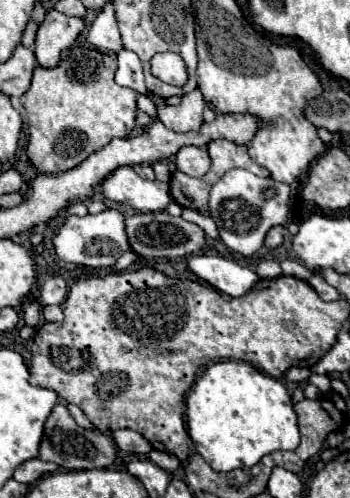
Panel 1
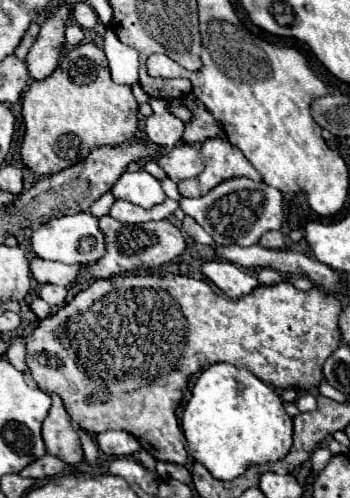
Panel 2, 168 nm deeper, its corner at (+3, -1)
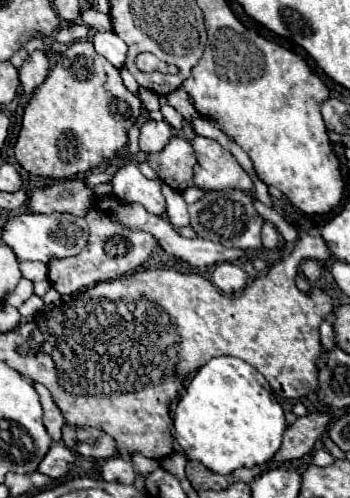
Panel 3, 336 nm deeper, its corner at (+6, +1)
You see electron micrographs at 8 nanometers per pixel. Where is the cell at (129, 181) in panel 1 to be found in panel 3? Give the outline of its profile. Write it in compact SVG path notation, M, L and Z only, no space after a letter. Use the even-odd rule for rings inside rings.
M134 162L124 164L112 178L114 196L126 204L142 204L148 212L162 216L166 202L160 192L160 180L148 180Z

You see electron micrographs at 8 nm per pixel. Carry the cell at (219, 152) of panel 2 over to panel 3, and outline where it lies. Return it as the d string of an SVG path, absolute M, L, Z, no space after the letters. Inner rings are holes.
M196 136L192 140L198 164L194 168L194 186L208 192L208 190L226 190L226 188L240 188L252 190L250 176L240 168L236 158L222 148L216 140Z

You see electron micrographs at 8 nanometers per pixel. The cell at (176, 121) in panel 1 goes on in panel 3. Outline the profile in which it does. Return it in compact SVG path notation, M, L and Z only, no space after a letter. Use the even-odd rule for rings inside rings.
M148 120L140 130L140 150L146 154L160 152L172 138L172 126L166 120Z

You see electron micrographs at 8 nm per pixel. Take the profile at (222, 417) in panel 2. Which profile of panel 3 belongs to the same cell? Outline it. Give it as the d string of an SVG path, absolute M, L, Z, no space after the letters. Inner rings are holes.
M218 356L204 364L192 378L174 412L174 428L176 442L180 444L188 460L198 460L216 474L230 474L238 468L252 468L256 464L268 462L282 444L286 422L284 410L278 404L270 384L256 368L234 356Z

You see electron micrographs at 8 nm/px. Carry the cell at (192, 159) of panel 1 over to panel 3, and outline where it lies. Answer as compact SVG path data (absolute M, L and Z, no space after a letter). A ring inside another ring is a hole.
M174 136L170 138L164 150L148 154L148 164L156 170L156 174L164 184L182 192L190 186L194 174L196 166L194 148L190 142Z

